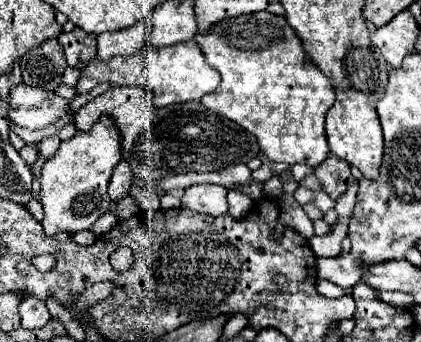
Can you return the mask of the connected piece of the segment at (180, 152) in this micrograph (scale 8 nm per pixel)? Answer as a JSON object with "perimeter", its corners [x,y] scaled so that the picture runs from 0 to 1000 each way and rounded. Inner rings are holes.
{"perimeter":[[[271,254],[238,284],[204,301],[176,336],[181,383],[204,383],[242,336],[266,342],[290,401],[290,465],[314,482],[318,523],[380,529],[399,512],[442,500],[527,500],[561,477],[584,477],[618,447],[608,401],[570,377],[561,360],[485,319],[480,301],[451,295],[428,307],[404,307],[390,319],[366,319],[366,348],[352,365],[333,365],[333,336],[309,354],[299,342],[299,313],[309,319],[309,254]],[[295,325],[295,330],[290,330]],[[318,371],[318,377],[314,377]],[[328,389],[328,395],[323,395]]]}

